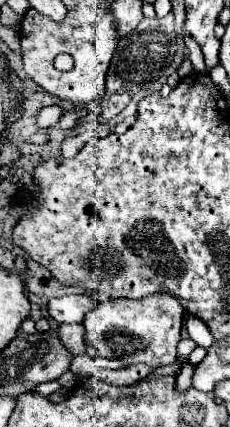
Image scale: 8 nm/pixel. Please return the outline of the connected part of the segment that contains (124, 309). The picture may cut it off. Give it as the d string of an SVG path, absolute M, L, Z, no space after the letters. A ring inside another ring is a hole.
M153 294L141 300L113 298L109 302L95 300L95 308L85 314L85 340L103 358L119 358L127 366L145 362L149 366L171 364L177 358L177 342L181 340L183 326L181 302L169 298L169 294Z

